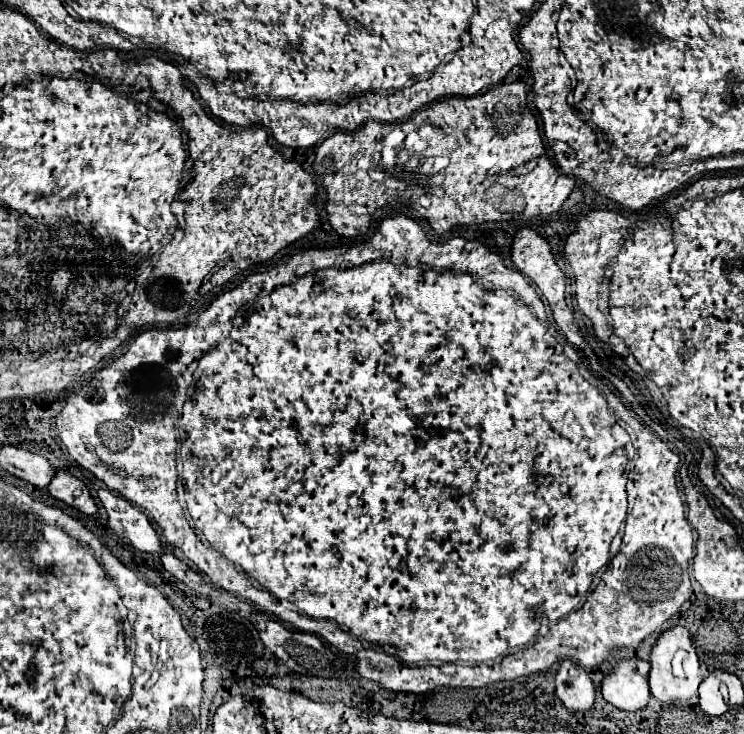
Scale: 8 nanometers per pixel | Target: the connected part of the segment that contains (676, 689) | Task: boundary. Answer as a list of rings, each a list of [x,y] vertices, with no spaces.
[[[673,627],[673,629],[665,631],[657,639],[657,643],[651,651],[651,673],[649,673],[651,695],[661,703],[685,703],[685,701],[689,701],[693,695],[697,695],[697,687],[703,681],[703,677],[699,675],[699,666],[699,658],[694,644],[691,643],[689,631],[685,627]]]

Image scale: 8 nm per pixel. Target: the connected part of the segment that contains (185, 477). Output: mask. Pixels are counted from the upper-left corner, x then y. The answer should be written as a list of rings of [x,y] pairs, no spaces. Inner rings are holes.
[[[403,215],[385,219],[379,227],[379,233],[375,233],[364,243],[328,249],[310,248],[295,253],[285,262],[286,264],[269,270],[298,270],[298,278],[293,283],[284,285],[282,274],[281,286],[264,290],[267,271],[254,273],[233,290],[225,291],[215,298],[189,327],[169,331],[143,331],[125,355],[101,369],[87,387],[73,393],[67,399],[63,411],[57,415],[57,431],[69,455],[83,469],[103,481],[111,491],[117,491],[129,503],[147,511],[161,527],[167,543],[179,547],[185,557],[191,559],[197,569],[211,579],[215,587],[243,597],[249,603],[255,603],[255,607],[273,613],[277,619],[293,625],[299,631],[319,635],[341,653],[359,651],[355,667],[361,677],[373,679],[381,687],[393,691],[409,691],[419,695],[440,687],[478,689],[493,681],[545,671],[563,659],[571,659],[587,671],[593,671],[609,661],[615,653],[635,653],[645,637],[659,631],[669,617],[679,613],[681,605],[689,601],[693,593],[689,579],[689,561],[693,559],[695,539],[693,529],[683,513],[683,501],[677,489],[677,471],[663,467],[663,463],[655,459],[655,455],[671,455],[673,451],[623,405],[609,386],[600,384],[598,388],[593,387],[579,373],[579,366],[583,362],[582,353],[566,344],[566,341],[560,343],[554,337],[555,322],[543,317],[545,305],[521,273],[507,269],[497,253],[489,251],[477,241],[457,237],[441,245],[431,243],[425,237],[423,229]],[[319,251],[325,254],[317,258]],[[393,263],[406,263],[409,267]],[[197,359],[199,367],[193,373],[193,383],[187,391],[177,383],[177,377]],[[577,610],[579,619],[569,621],[569,616],[575,615],[571,613]],[[325,619],[337,621],[341,627]],[[541,625],[549,626],[545,637],[537,636]],[[351,633],[367,643],[381,647],[383,653],[365,647]],[[430,661],[449,664],[444,664],[443,667],[418,666]]]

